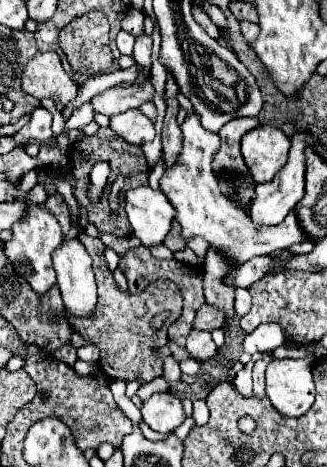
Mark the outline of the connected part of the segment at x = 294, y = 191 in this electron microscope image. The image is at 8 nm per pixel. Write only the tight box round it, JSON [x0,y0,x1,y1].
[249,129,307,225]

